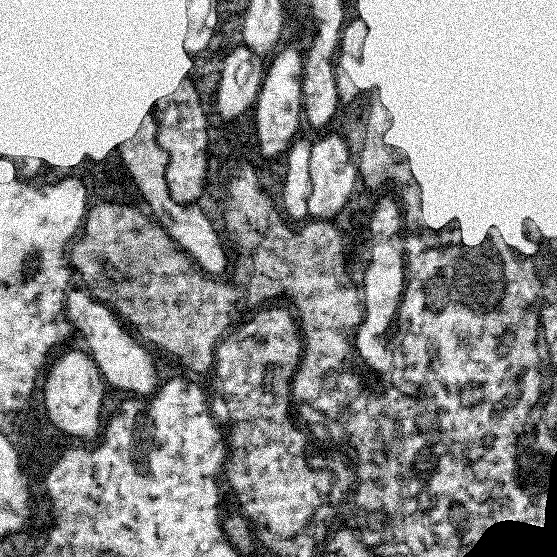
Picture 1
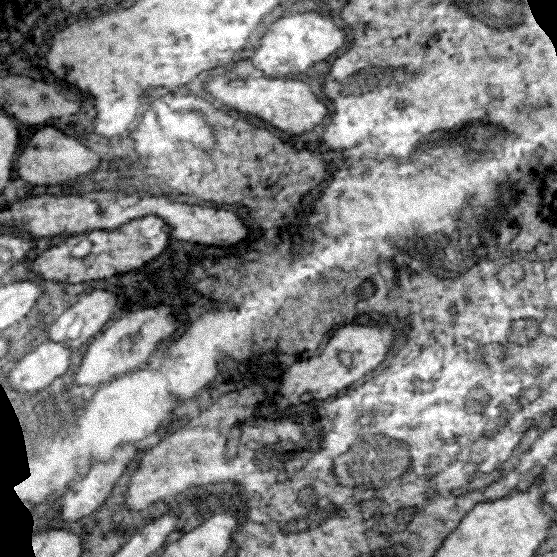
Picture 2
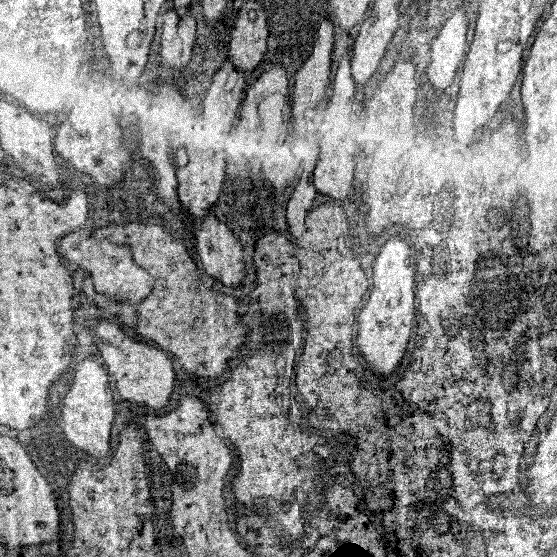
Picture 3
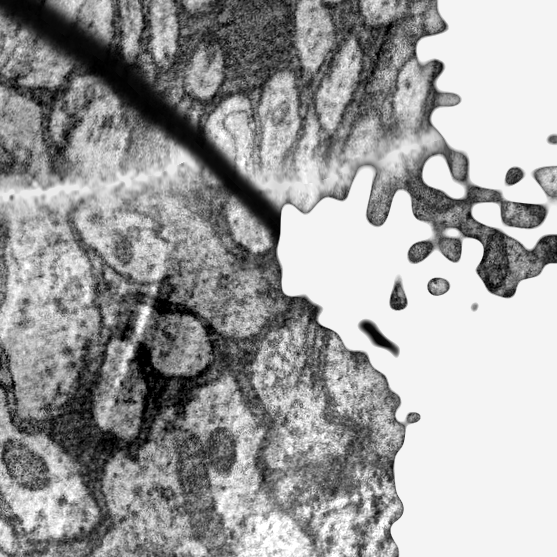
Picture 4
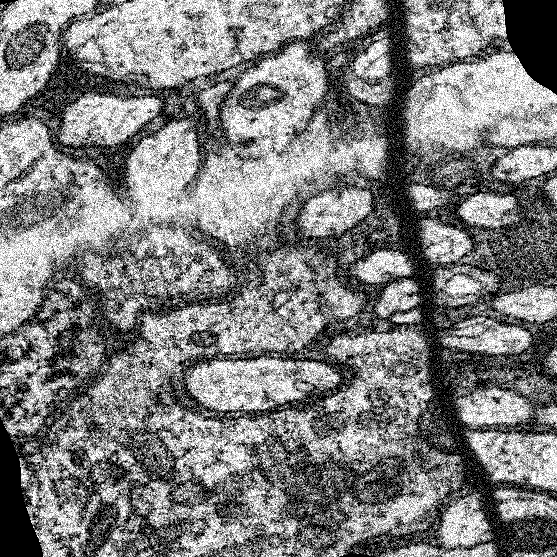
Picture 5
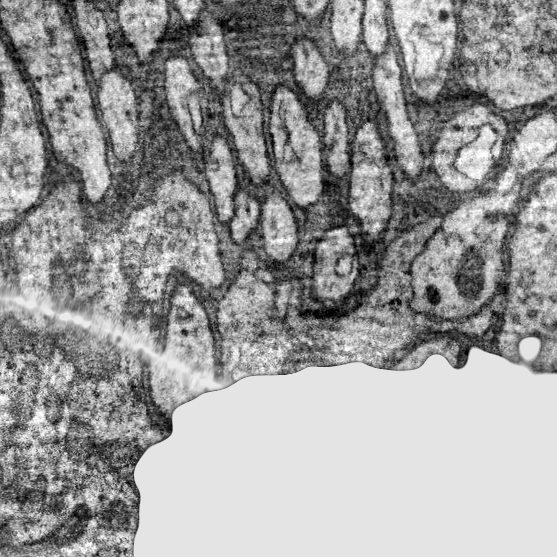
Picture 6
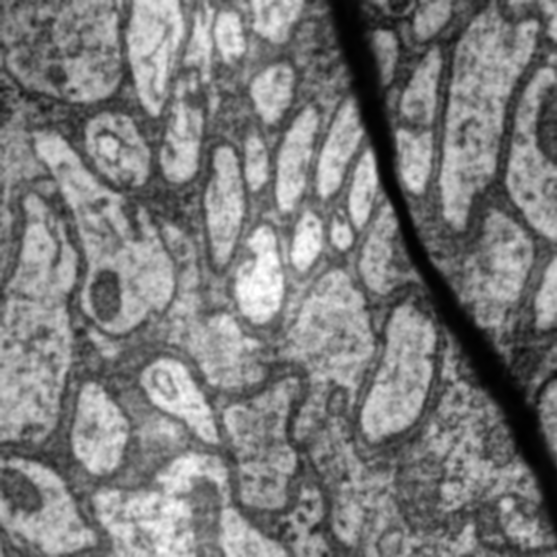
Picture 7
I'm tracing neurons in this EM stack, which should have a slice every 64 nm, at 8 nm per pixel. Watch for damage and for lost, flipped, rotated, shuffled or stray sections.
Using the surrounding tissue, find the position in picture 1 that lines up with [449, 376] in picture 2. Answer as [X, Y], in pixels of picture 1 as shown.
[435, 385]

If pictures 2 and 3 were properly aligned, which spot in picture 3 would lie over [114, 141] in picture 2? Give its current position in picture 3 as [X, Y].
[95, 195]

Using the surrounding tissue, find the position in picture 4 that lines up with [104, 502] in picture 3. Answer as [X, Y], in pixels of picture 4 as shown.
[134, 480]

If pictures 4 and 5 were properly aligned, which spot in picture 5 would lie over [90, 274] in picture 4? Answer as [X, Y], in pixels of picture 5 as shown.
[235, 66]

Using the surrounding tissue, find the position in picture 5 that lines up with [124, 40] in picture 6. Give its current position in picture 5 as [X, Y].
[546, 386]

